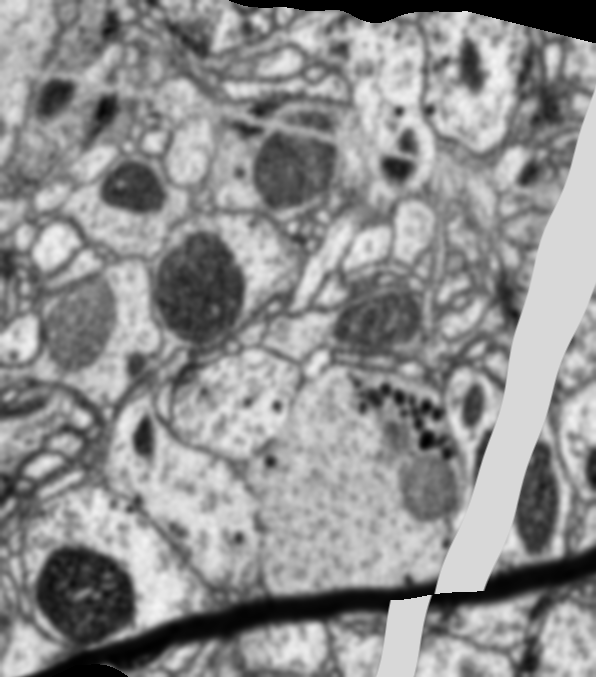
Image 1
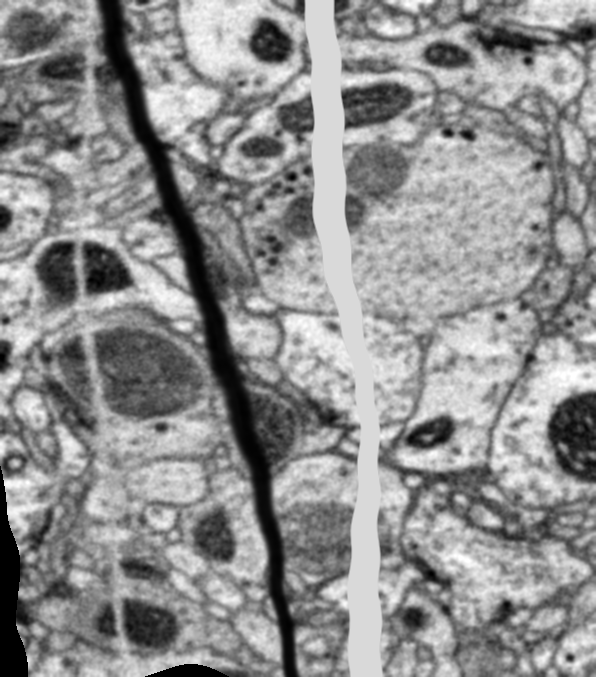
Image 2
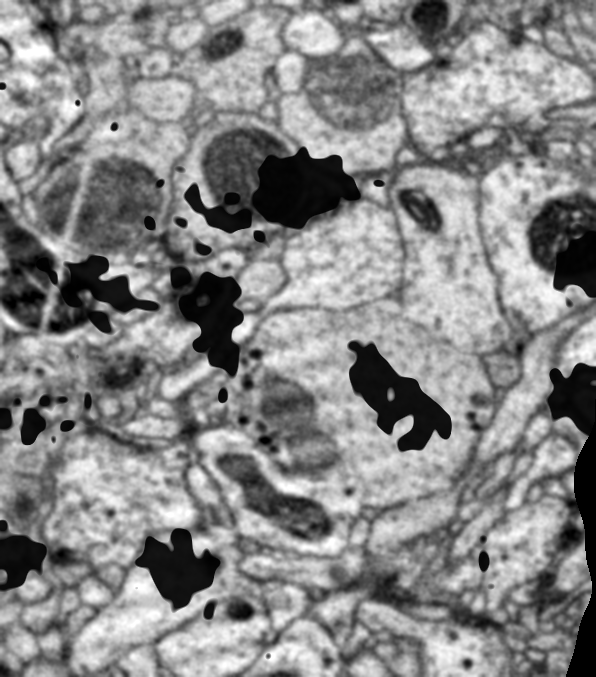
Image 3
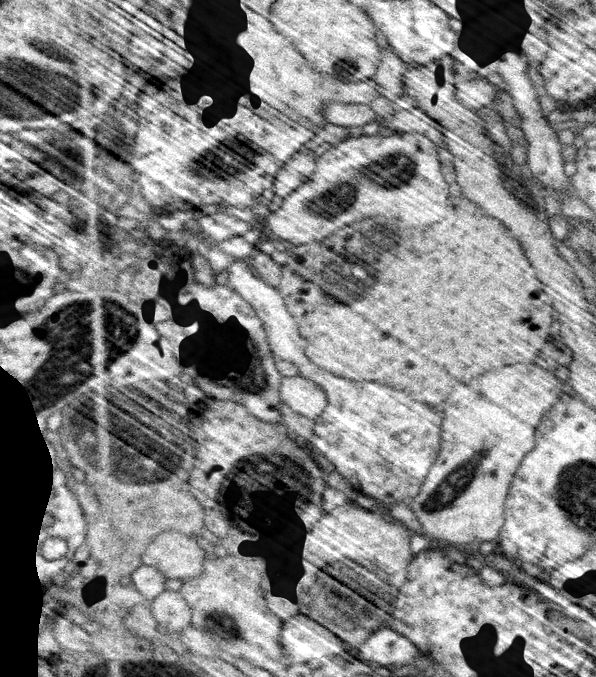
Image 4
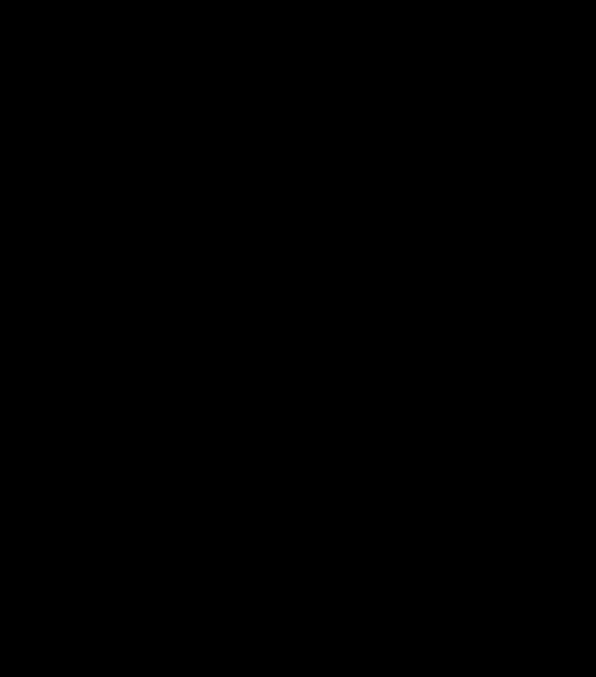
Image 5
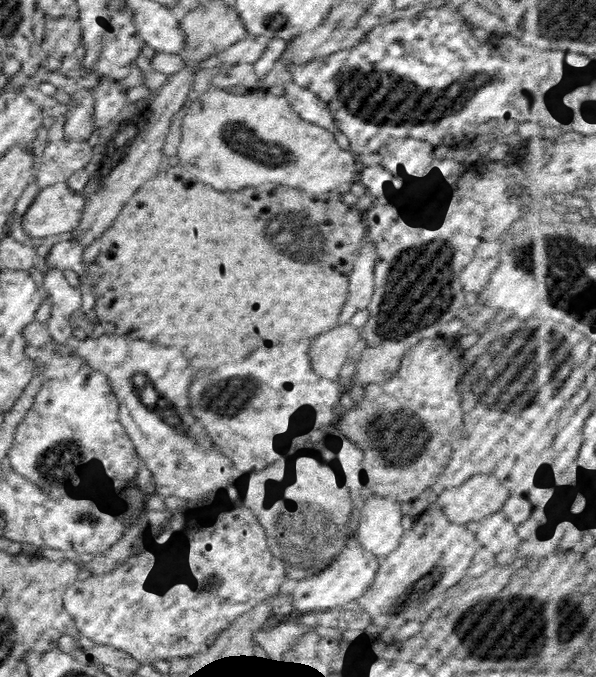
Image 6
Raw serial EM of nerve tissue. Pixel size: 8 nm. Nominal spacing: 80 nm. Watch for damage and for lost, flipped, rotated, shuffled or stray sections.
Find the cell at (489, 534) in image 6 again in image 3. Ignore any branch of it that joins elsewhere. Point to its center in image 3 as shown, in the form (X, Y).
(189, 33)

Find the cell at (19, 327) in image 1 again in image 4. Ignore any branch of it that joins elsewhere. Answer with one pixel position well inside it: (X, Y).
(386, 648)

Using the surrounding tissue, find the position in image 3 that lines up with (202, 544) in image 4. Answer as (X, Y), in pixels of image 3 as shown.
(197, 113)

